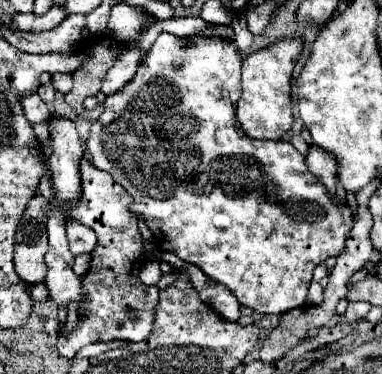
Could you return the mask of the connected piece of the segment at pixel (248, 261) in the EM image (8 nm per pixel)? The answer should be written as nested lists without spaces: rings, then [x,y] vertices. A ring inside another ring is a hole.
[[[163,32],[151,46],[149,56],[139,66],[129,86],[125,86],[125,90],[117,94],[107,96],[103,114],[91,126],[91,134],[87,140],[87,154],[91,156],[95,168],[109,172],[123,188],[127,188],[127,192],[133,196],[131,210],[147,222],[159,250],[175,252],[183,262],[199,266],[209,278],[223,282],[243,306],[249,306],[259,314],[285,314],[305,304],[313,268],[331,256],[339,256],[345,250],[345,238],[353,214],[347,206],[341,206],[335,196],[327,196],[327,192],[323,192],[323,184],[307,170],[305,156],[297,152],[293,144],[285,140],[253,140],[241,130],[241,124],[237,122],[235,116],[235,104],[239,96],[241,96],[241,56],[237,54],[237,46],[233,40],[207,38],[207,36],[185,38],[185,36],[173,36]]]

